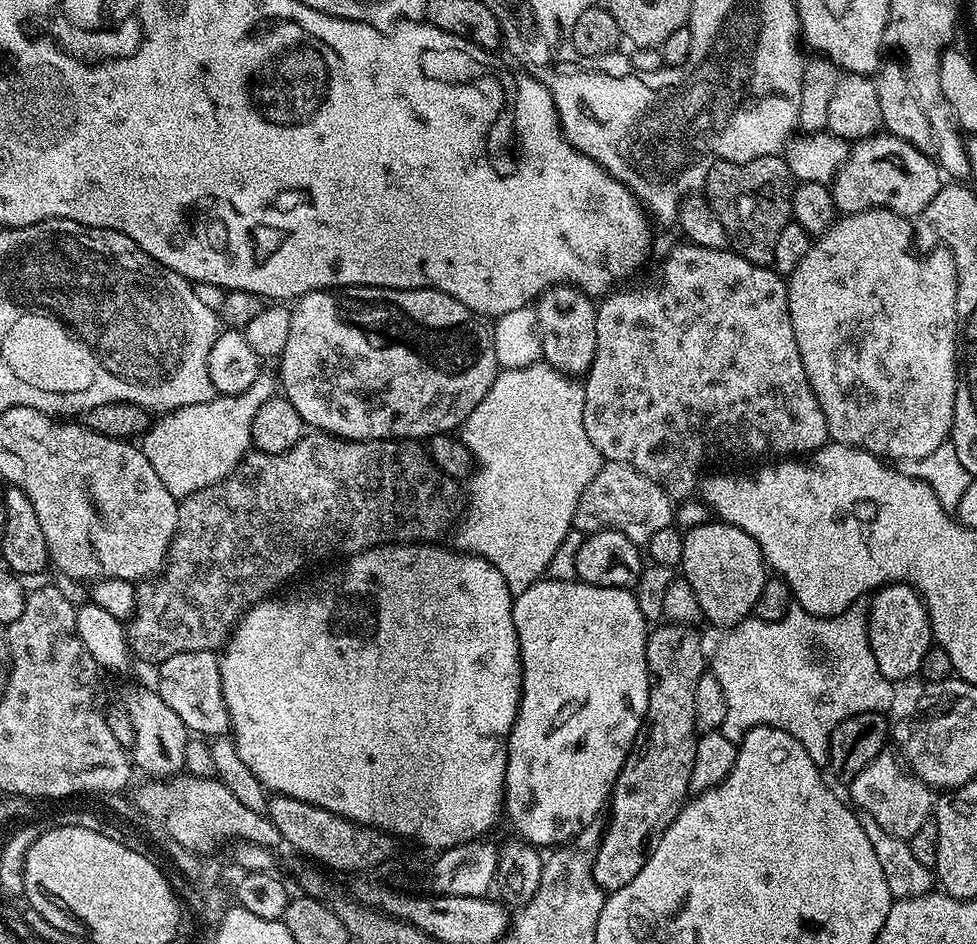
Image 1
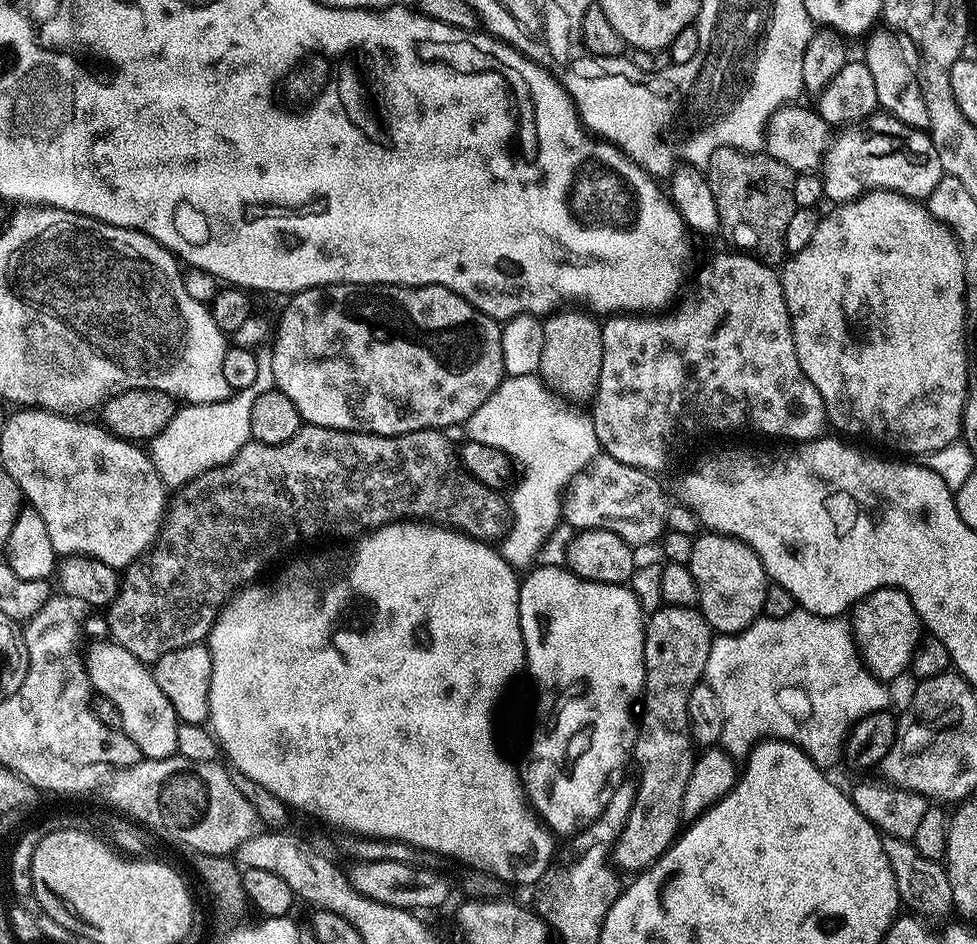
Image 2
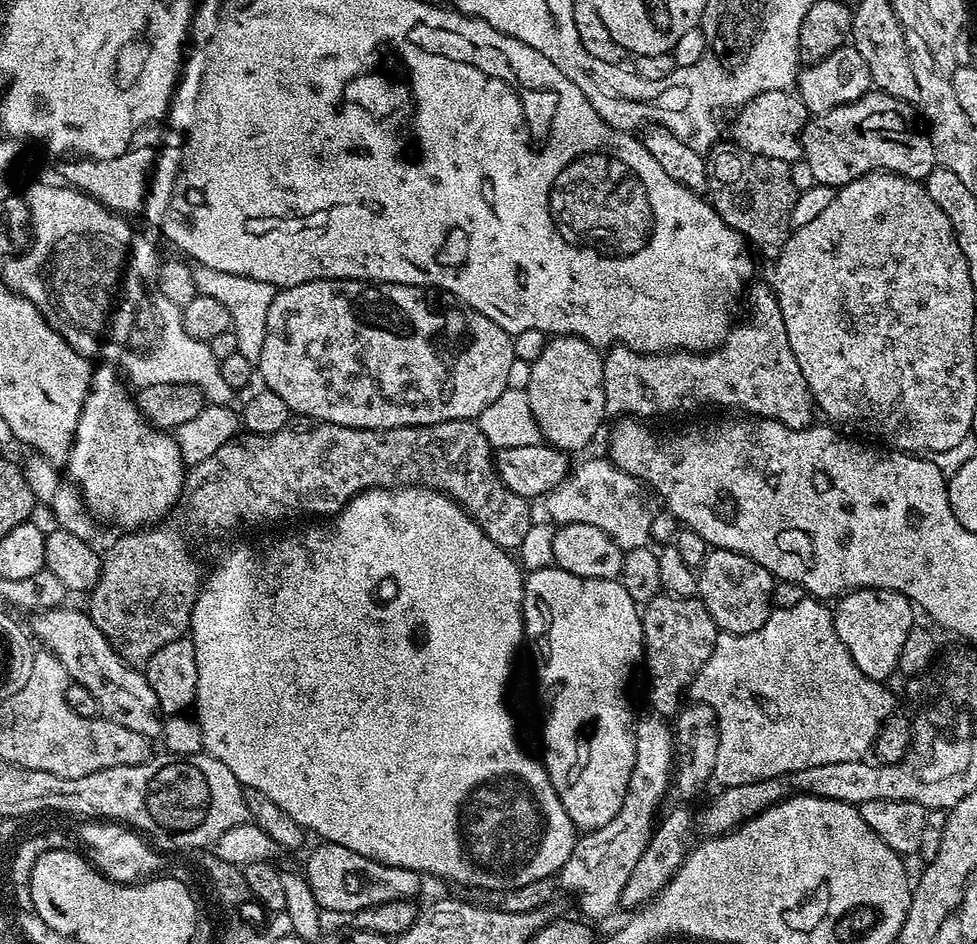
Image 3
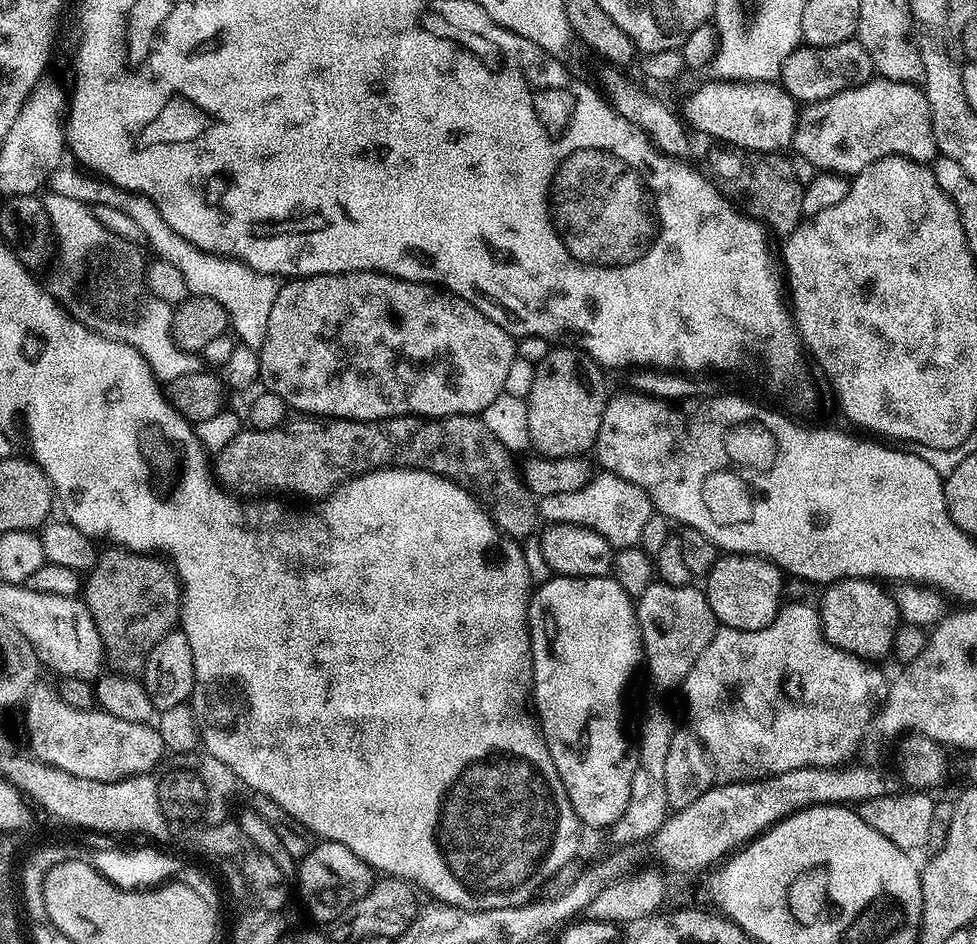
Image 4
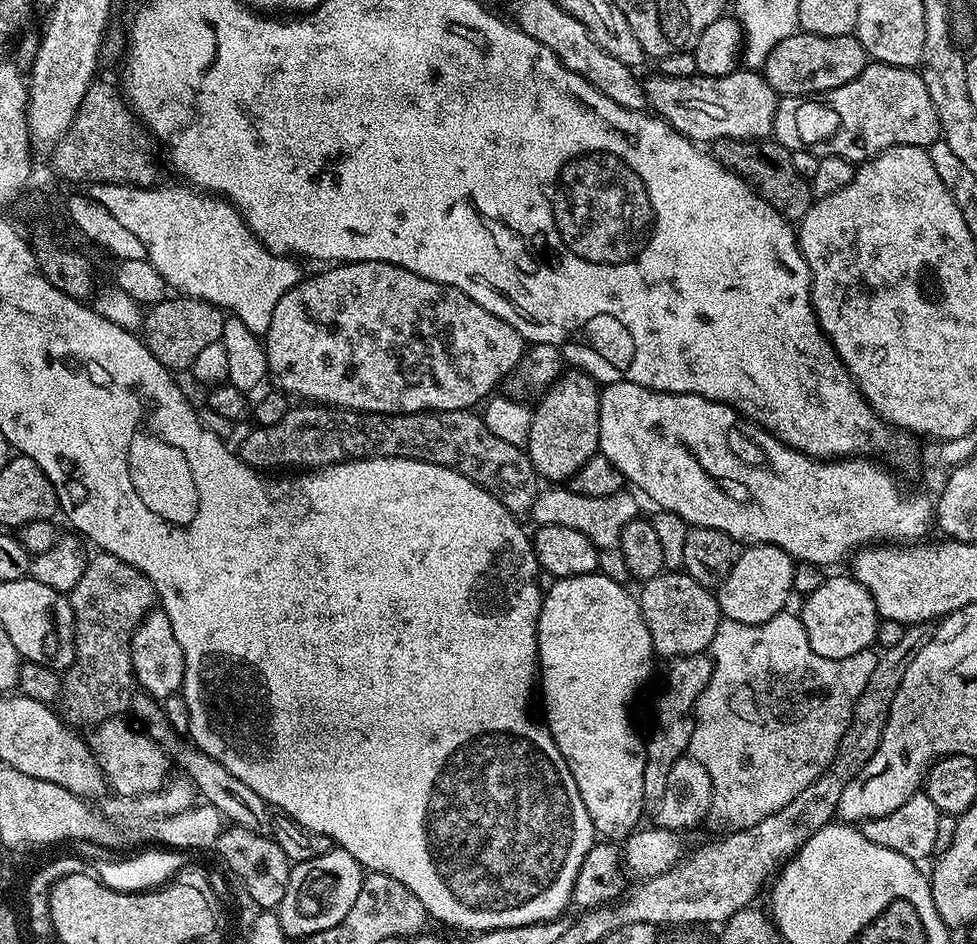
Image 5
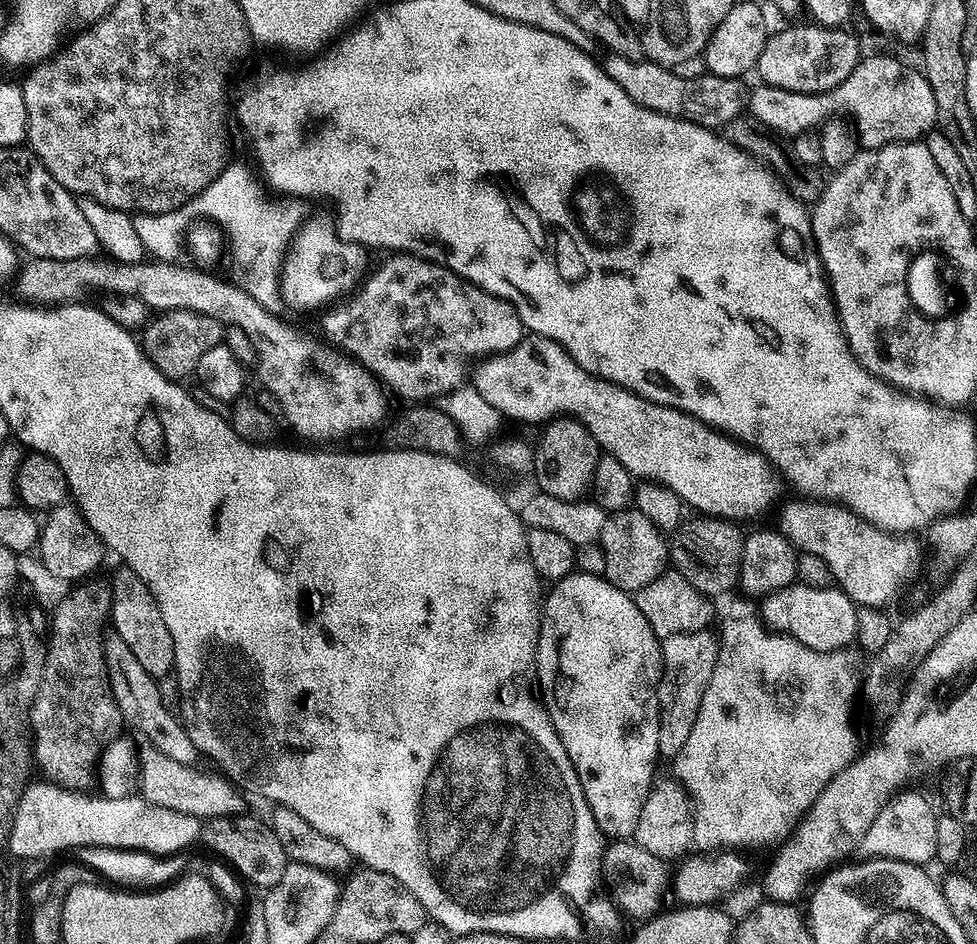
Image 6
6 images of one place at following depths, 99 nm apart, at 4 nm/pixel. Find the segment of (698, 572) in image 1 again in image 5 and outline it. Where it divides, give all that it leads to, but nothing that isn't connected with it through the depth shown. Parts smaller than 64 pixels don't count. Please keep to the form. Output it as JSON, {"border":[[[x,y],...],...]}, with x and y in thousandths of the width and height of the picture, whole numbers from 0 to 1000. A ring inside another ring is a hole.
{"border":[[[791,576],[765,577],[765,579],[754,588],[747,608],[743,608],[743,612],[731,627],[740,656],[759,659],[760,661],[779,661],[788,655],[792,655],[798,648],[803,647],[803,645],[808,643],[807,630],[812,630],[813,627],[811,618],[813,617],[814,603],[815,597],[811,589],[805,587],[805,583],[800,583]]]}

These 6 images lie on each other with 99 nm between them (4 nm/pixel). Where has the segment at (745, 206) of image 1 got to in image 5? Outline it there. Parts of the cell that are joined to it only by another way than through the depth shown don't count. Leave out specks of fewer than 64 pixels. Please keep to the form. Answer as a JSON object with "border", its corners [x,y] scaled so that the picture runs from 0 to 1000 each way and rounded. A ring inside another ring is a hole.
{"border":[[[735,146],[728,149],[727,160],[741,178],[753,182],[769,199],[796,227],[800,227],[809,235],[823,232],[825,222],[833,214],[830,194],[817,184],[811,171],[811,161],[801,157],[792,146],[781,148],[752,148],[751,146]]]}

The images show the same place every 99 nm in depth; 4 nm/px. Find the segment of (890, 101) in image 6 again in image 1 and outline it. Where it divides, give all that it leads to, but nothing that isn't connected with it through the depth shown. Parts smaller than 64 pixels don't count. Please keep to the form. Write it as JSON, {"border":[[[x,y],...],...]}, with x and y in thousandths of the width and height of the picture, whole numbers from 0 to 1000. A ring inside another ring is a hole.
{"border":[[[904,138],[871,154],[864,175],[850,196],[857,226],[885,225],[887,220],[909,220],[921,229],[937,231],[960,206],[964,183],[951,162],[931,155],[923,146]]]}

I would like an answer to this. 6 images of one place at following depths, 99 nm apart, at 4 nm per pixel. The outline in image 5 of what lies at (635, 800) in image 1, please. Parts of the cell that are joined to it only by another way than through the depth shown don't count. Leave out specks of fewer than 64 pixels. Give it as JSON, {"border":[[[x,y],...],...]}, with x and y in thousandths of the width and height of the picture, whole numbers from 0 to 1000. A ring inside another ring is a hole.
{"border":[[[681,604],[654,620],[653,635],[657,655],[661,659],[661,667],[665,667],[667,690],[676,695],[712,695],[715,691],[724,692],[731,680],[731,672],[735,672],[735,663],[739,649],[732,630],[721,623],[710,612],[706,612],[699,604]]]}

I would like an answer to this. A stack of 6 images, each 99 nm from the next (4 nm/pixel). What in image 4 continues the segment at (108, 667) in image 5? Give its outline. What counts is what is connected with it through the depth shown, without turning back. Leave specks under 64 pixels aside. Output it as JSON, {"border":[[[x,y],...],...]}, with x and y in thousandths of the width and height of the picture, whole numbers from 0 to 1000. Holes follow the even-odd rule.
{"border":[[[111,578],[99,588],[97,600],[84,619],[84,637],[103,674],[105,698],[120,708],[120,713],[139,718],[147,711],[147,702],[156,685],[184,660],[184,617],[179,605],[167,592],[156,587],[132,585],[129,581]]]}

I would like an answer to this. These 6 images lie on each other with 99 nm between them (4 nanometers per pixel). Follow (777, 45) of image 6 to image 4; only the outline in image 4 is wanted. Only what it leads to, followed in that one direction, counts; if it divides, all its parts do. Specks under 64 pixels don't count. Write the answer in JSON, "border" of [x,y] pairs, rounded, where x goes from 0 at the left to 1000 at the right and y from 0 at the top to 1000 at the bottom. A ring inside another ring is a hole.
{"border":[[[871,40],[858,44],[849,51],[820,49],[814,51],[800,66],[797,88],[816,108],[824,111],[835,106],[844,106],[867,93],[877,93],[879,89],[894,84],[895,73],[890,57],[880,47],[879,41]]]}

